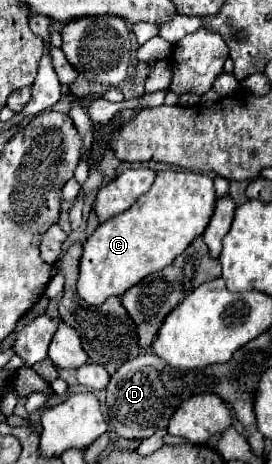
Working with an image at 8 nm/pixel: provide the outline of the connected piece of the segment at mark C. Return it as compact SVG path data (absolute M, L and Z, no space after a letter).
M160 171L152 189L130 209L100 223L84 241L78 275L78 295L88 305L102 305L108 297L122 297L132 285L170 265L196 235L202 235L216 201L208 175L188 171Z

